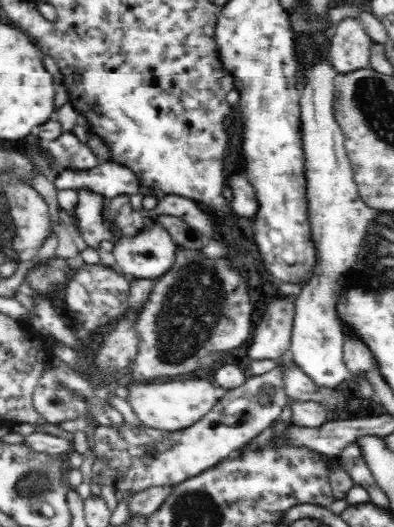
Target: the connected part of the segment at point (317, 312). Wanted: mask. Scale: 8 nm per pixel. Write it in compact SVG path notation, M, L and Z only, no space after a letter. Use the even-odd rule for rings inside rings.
M328 50L325 56L302 66L298 65L307 84L300 95L303 152L306 155L307 210L311 233L316 233L316 245L320 245L320 269L316 277L307 281L296 301L293 302L292 343L289 357L305 376L314 381L316 388L334 389L343 381L359 385L358 379L347 369L343 361L345 332L340 333L340 321L336 321L336 285L348 269L356 269L356 249L373 220L376 209L366 205L360 197L353 168L344 147L344 134L334 116L335 72L330 64Z

